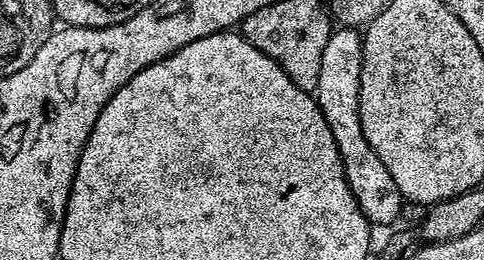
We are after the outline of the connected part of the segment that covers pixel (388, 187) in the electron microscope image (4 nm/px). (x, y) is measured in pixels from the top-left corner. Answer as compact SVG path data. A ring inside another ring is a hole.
M354 28L335 29L324 47L324 57L320 59L316 97L320 112L324 112L324 120L328 120L328 128L332 128L332 140L336 140L348 188L352 188L352 196L356 196L356 204L360 204L360 212L364 212L371 227L378 228L392 225L401 216L404 199L380 156L372 152L372 144L364 140L364 128L360 124L361 67L362 34Z

